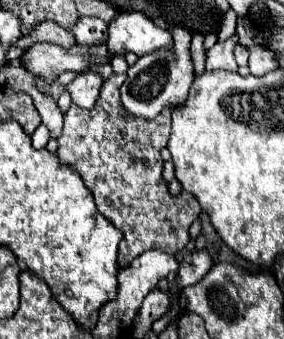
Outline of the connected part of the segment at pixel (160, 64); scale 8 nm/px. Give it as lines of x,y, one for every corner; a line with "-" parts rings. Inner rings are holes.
180,27
170,29
174,35
174,55
168,55
166,51
158,51
156,55
140,57
130,69
128,79
122,85
120,99
126,109
128,117
142,117
142,119
154,119
162,113
162,109
170,107
182,107
188,97
188,89
194,81
192,73
192,59
190,59
190,33

